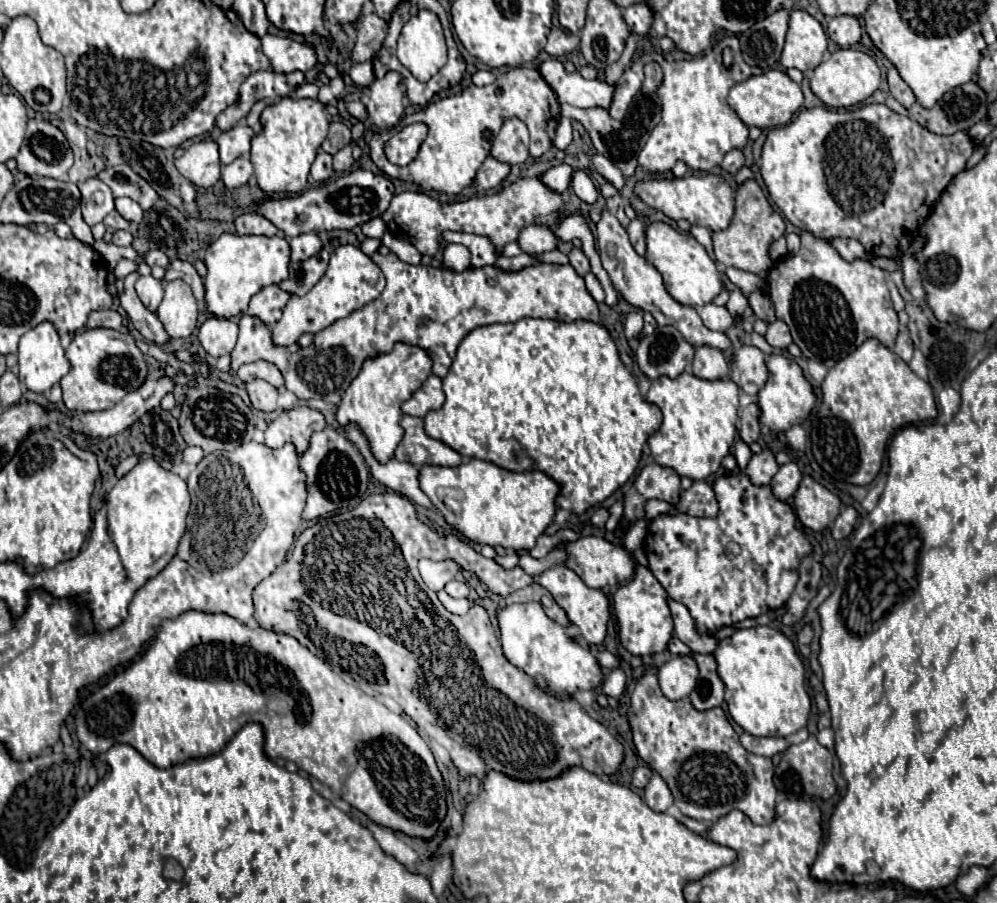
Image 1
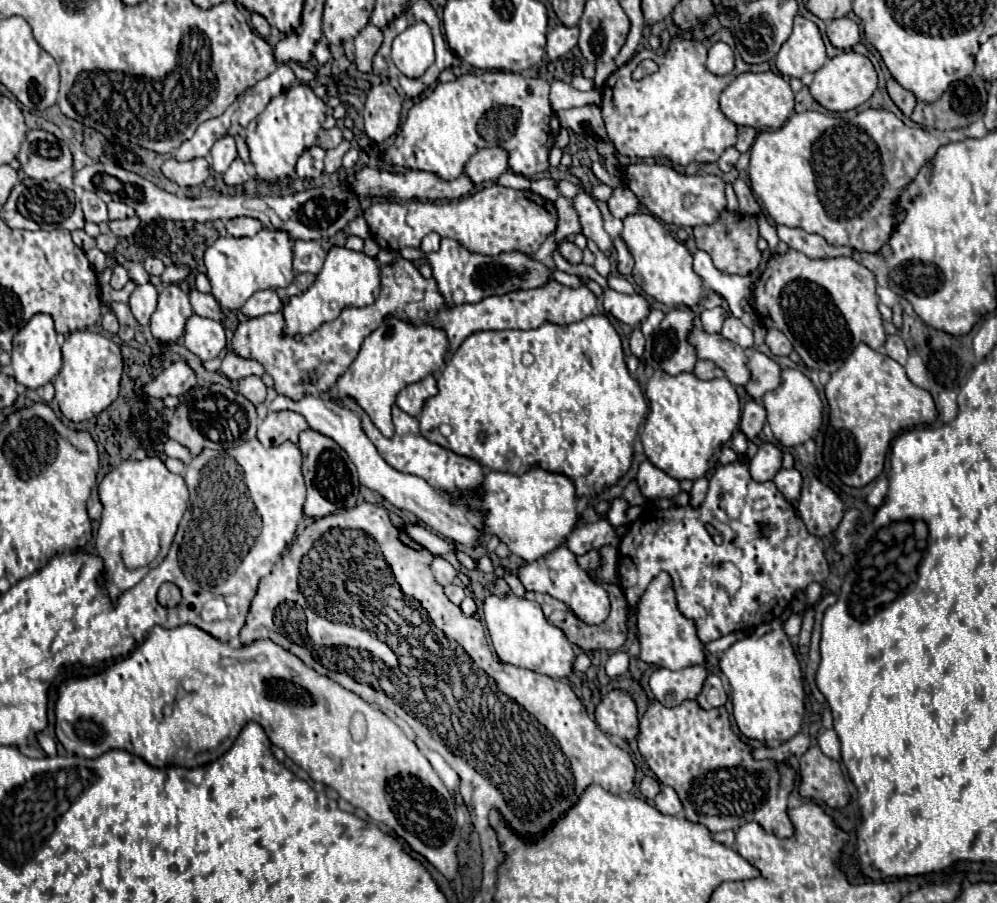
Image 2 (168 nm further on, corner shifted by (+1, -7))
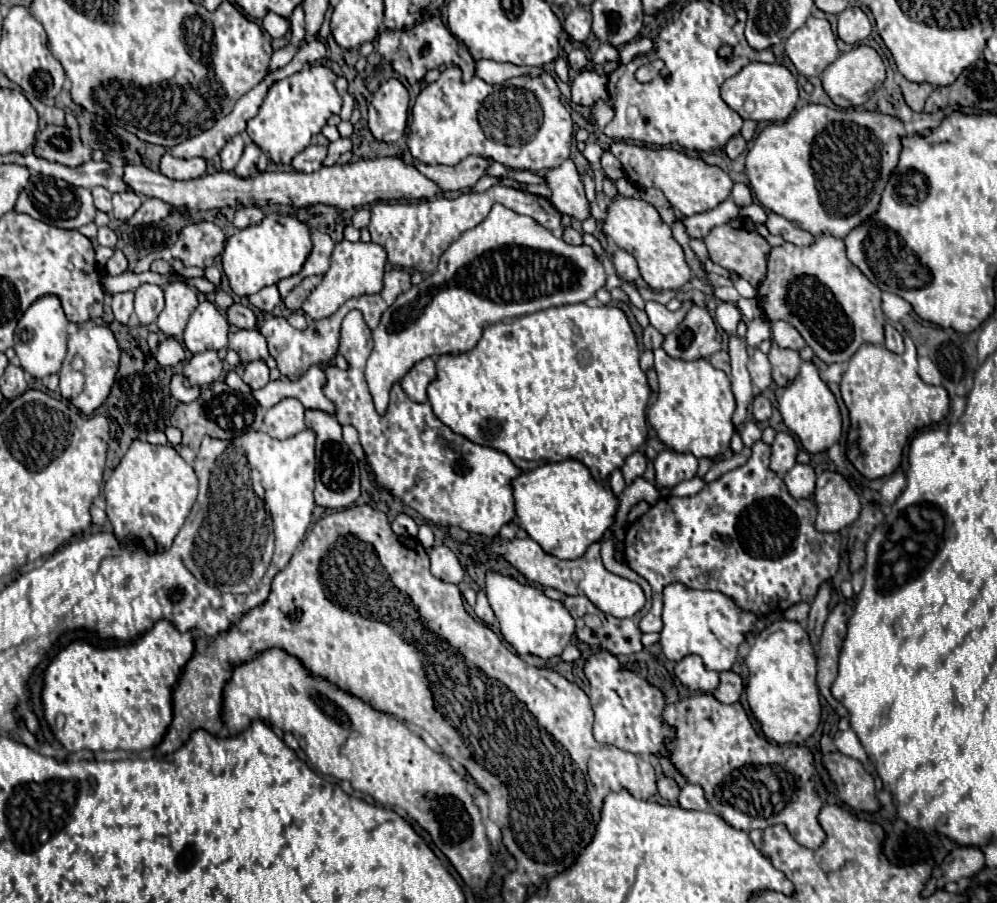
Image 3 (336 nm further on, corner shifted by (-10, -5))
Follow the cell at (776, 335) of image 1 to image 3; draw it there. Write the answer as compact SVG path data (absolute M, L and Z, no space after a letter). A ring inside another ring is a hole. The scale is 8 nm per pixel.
M777 320L777 322L771 322L769 326L771 326L773 340L775 340L781 348L791 348L791 350L801 350L801 348L805 348L805 340L801 338L801 334L799 334L789 322Z

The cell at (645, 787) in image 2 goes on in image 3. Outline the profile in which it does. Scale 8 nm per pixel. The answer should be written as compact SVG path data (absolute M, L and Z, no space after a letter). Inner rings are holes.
M661 778L661 780L657 782L657 788L659 788L659 796L661 796L661 798L669 800L671 804L677 802L681 788L679 788L679 784L677 784L673 778Z

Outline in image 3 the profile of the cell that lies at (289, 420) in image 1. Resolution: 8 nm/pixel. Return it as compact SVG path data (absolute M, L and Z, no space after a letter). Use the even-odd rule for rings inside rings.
M285 398L283 402L279 402L267 410L265 420L263 420L263 430L277 440L295 436L301 430L305 430L303 412L305 412L305 408L299 400Z

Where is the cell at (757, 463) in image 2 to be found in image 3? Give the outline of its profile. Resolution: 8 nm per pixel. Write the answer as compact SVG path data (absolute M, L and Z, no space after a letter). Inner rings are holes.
M779 432L775 442L773 442L773 454L771 454L771 470L777 472L779 476L785 476L791 466L795 466L795 456L797 456L797 442L791 434Z

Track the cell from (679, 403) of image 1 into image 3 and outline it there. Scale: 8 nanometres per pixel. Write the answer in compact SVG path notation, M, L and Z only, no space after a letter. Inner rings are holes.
M663 348L655 350L655 372L659 378L659 392L647 418L659 440L667 448L675 452L691 452L695 458L723 456L729 450L729 440L735 432L731 422L735 398L727 374L713 368L707 358L683 362L681 358L671 358Z

